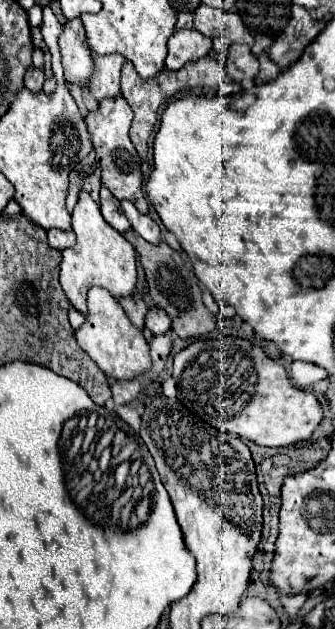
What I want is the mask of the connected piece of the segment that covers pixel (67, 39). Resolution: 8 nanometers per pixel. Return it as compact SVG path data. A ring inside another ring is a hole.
M78 17L66 21L64 33L60 37L60 49L62 49L62 65L66 81L70 85L86 89L86 83L90 83L92 75L92 51L86 43L84 27Z

